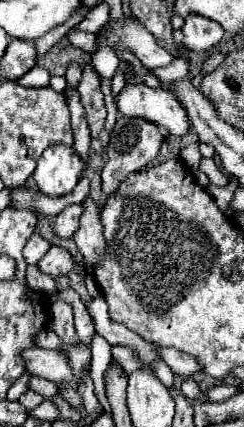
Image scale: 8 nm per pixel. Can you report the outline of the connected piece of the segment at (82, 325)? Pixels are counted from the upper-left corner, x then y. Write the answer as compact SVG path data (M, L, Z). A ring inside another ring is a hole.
M74 289L58 291L58 295L54 295L52 301L56 301L58 297L72 303L72 307L74 307L74 319L76 319L76 339L78 339L78 343L90 347L90 345L92 345L92 339L94 339L94 335L96 335L96 331L94 331L94 323L92 323L92 319L90 319L90 313L88 313L88 309L84 307L84 303L80 301L78 293L76 293Z

